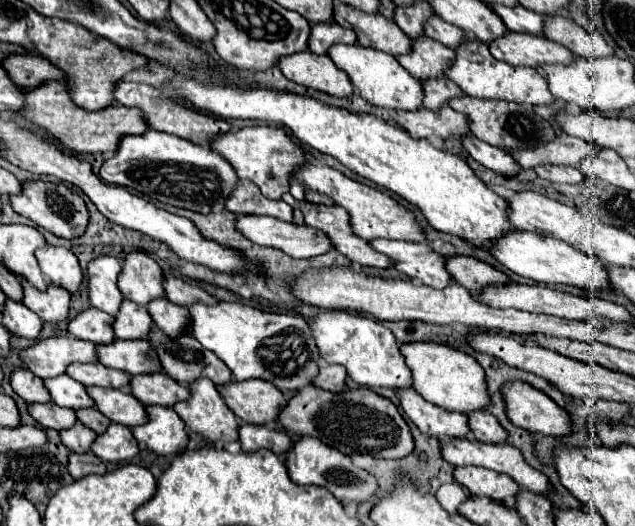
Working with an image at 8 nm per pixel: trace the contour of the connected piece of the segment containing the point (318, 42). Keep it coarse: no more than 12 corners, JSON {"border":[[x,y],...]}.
{"border":[[312,24],[308,48],[328,54],[334,44],[356,44],[354,32],[338,24]]}

